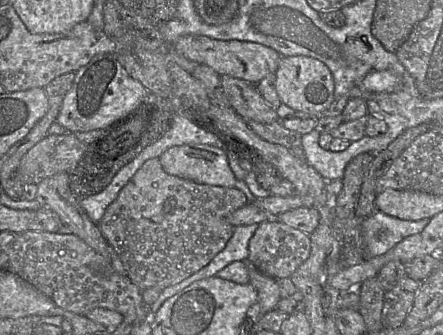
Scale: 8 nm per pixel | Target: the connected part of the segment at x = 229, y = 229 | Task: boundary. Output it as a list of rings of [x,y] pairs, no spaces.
[[[151,158],[143,163],[107,207],[99,229],[121,259],[126,275],[140,290],[150,287],[164,289],[201,270],[225,248],[234,231],[228,216],[248,203],[244,193],[236,187],[199,184],[170,175],[163,170],[159,158]]]

